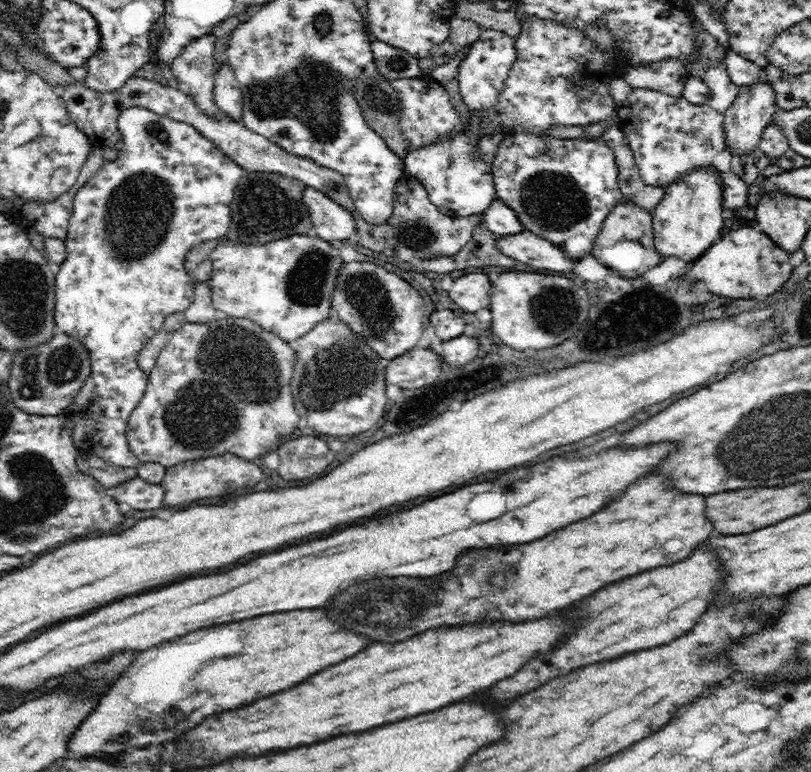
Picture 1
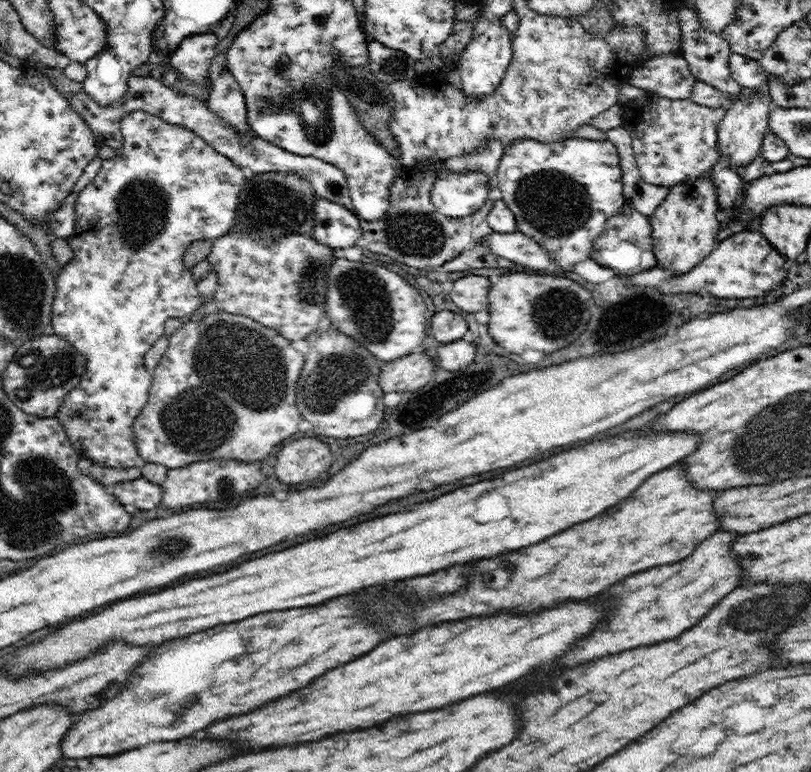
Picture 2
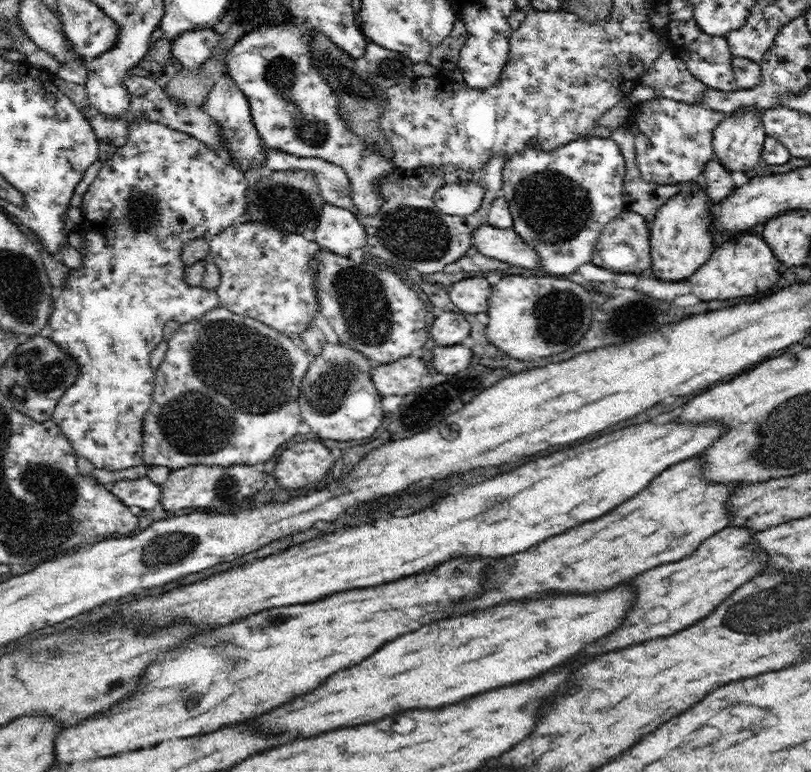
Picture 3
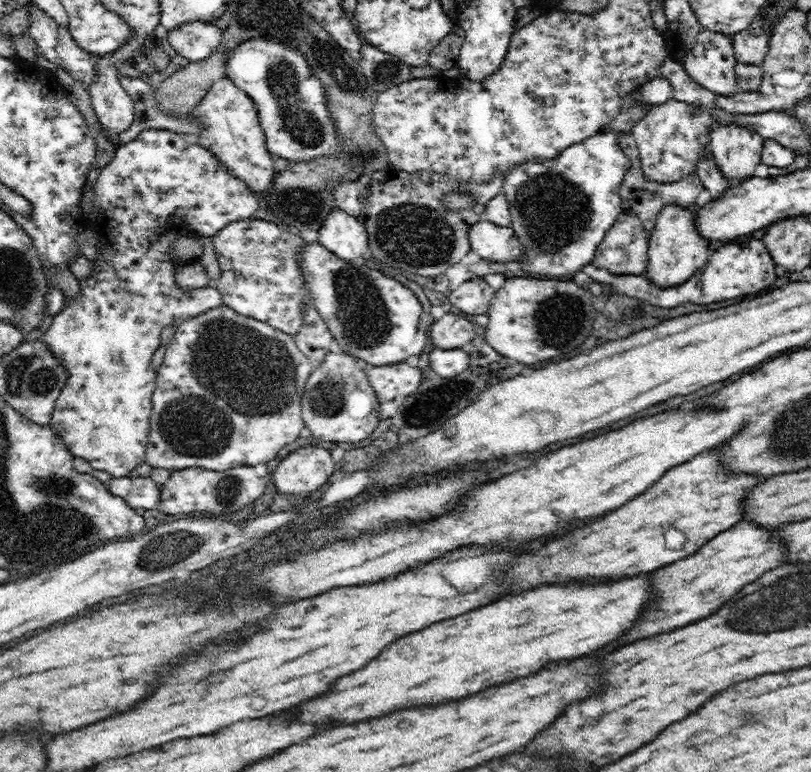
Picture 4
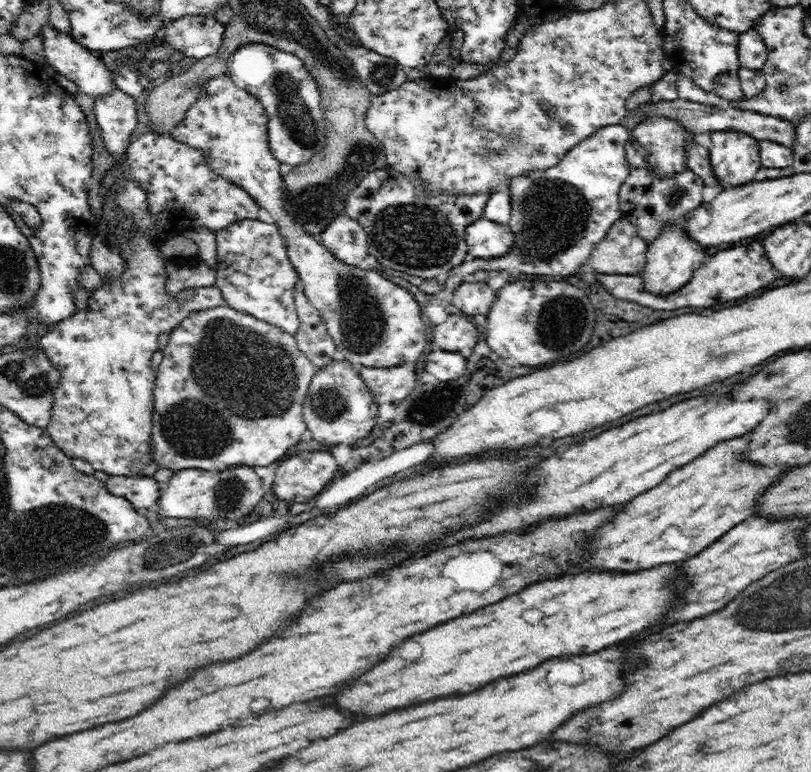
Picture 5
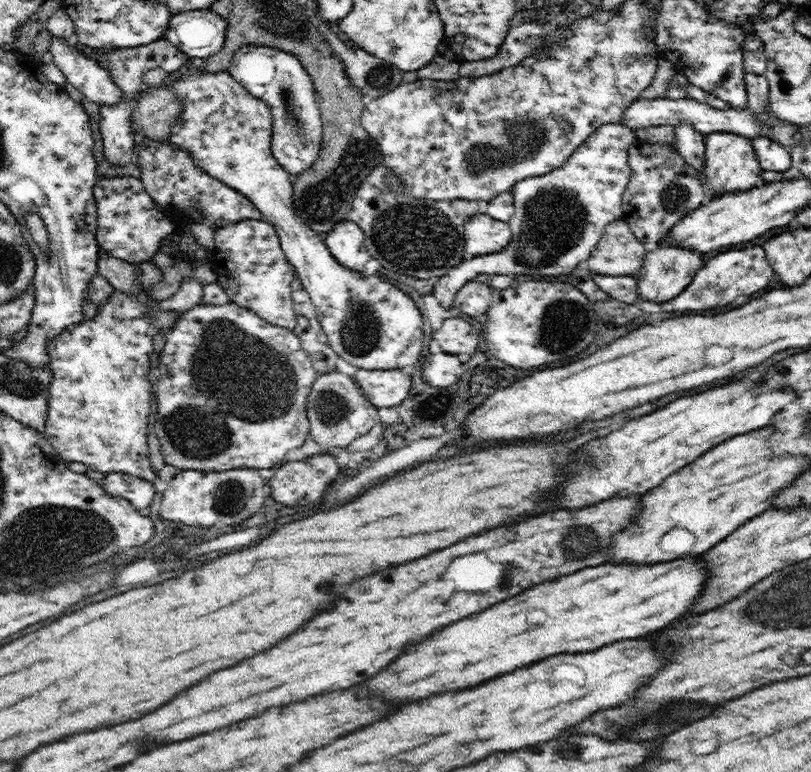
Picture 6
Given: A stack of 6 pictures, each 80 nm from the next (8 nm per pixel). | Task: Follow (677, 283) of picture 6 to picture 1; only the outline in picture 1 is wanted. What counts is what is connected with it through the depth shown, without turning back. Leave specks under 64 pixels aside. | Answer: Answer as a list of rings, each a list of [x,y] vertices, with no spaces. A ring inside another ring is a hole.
[[[712,164],[678,176],[665,187],[662,200],[651,212],[656,250],[664,259],[674,256],[690,263],[700,258],[724,233],[723,209],[722,181]]]

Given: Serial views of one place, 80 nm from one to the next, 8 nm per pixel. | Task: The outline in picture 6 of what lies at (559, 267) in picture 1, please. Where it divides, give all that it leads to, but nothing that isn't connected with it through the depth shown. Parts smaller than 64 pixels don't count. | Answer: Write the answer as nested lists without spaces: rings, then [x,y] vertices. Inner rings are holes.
[[[486,213],[469,216],[464,225],[466,254],[477,257],[504,250],[512,235],[507,222],[494,219]]]

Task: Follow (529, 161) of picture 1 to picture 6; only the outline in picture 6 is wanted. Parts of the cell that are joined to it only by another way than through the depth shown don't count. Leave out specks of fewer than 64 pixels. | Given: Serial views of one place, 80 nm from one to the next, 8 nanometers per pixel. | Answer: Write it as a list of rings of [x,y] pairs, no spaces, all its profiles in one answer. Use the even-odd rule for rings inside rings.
[[[619,122],[599,126],[596,132],[572,152],[561,167],[550,170],[548,174],[532,176],[516,182],[511,191],[515,212],[508,222],[513,232],[510,242],[504,250],[472,257],[470,260],[464,259],[441,276],[432,292],[439,300],[440,306],[444,310],[453,308],[458,290],[473,278],[481,278],[483,274],[508,274],[508,276],[526,274],[531,278],[546,278],[546,276],[570,274],[576,266],[586,262],[602,238],[605,226],[624,216],[625,206],[622,195],[631,177],[628,150],[635,139],[634,130]]]

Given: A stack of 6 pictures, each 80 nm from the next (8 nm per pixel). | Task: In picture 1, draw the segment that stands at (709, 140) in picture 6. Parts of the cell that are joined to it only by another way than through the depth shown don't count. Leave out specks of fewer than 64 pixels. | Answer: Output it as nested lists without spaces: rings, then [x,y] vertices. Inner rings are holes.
[[[766,74],[756,84],[738,88],[736,98],[725,112],[723,124],[726,136],[725,145],[728,146],[731,154],[750,154],[752,150],[758,148],[758,142],[762,139],[764,129],[773,120],[773,116],[778,110],[776,104],[776,95],[772,85],[767,81]]]

